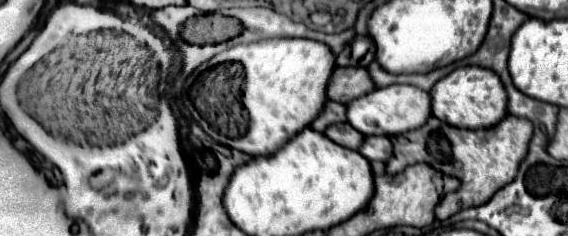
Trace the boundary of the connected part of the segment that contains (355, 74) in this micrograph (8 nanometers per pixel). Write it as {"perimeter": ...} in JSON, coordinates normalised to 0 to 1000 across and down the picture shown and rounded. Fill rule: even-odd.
{"perimeter":[[[639,280],[590,288],[579,373],[576,373],[576,407],[586,432],[611,441],[611,432],[636,415],[657,381],[660,381],[660,347],[653,339],[646,288],[639,288]]]}

